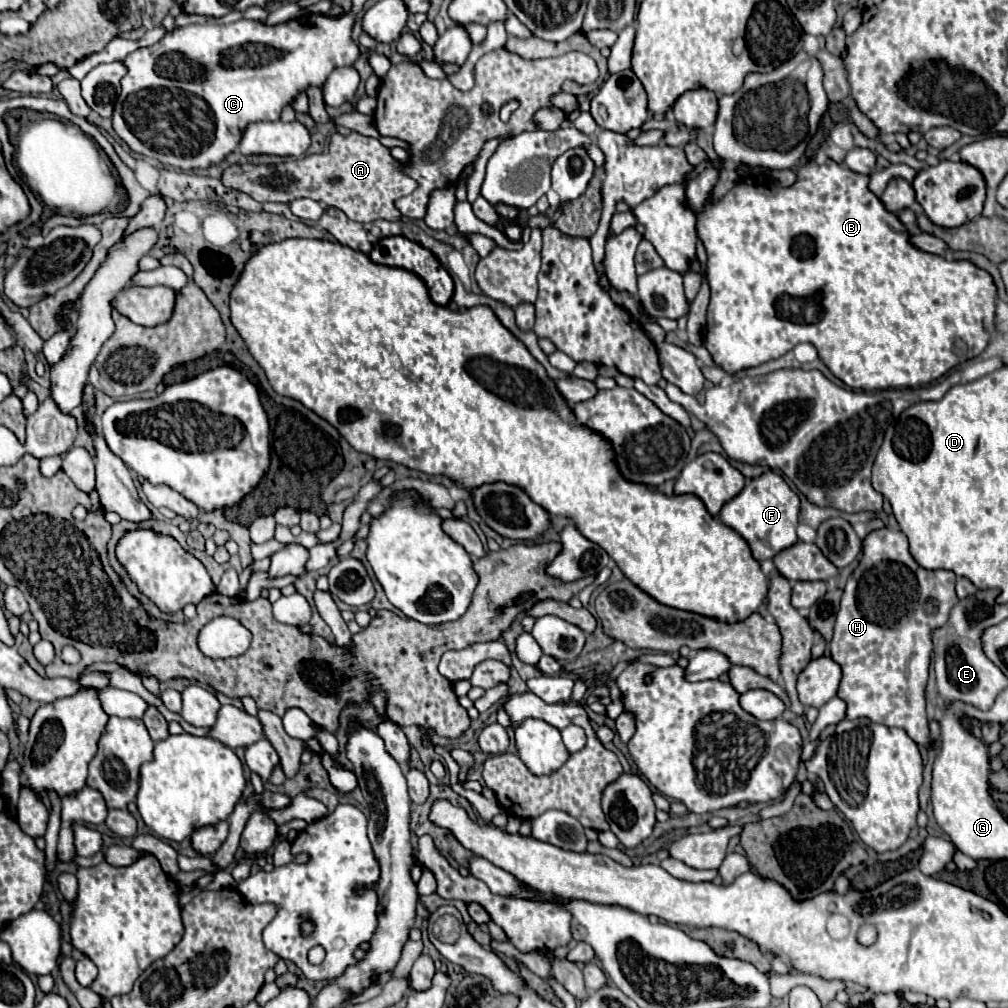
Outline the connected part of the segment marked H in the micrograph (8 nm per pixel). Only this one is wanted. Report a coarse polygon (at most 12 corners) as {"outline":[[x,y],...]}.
{"outline":[[863,539],[831,657],[845,719],[929,745],[933,629],[955,573]]}

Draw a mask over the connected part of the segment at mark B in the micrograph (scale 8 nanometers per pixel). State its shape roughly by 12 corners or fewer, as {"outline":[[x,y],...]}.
{"outline":[[833,159],[687,185],[705,347],[923,387],[995,333],[987,271]]}

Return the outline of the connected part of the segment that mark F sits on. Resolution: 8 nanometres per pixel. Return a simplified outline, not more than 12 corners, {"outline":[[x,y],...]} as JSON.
{"outline":[[773,471],[749,479],[719,519],[757,561],[797,543],[799,497]]}

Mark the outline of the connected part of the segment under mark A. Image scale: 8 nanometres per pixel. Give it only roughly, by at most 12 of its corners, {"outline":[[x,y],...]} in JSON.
{"outline":[[351,131],[329,151],[231,165],[257,201],[311,197],[349,219],[399,221],[415,191],[389,149]]}

